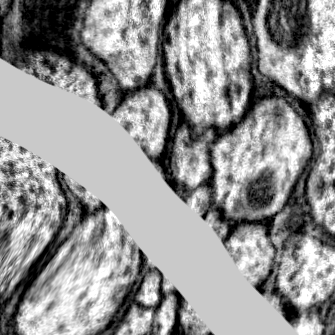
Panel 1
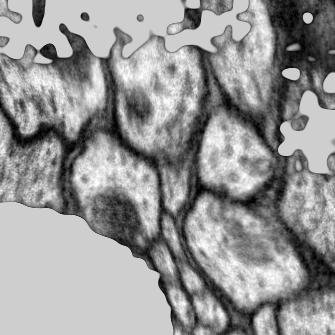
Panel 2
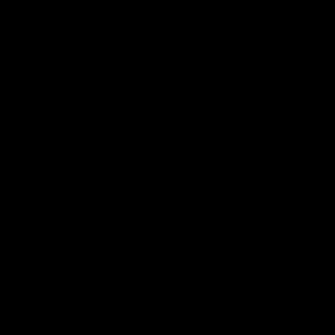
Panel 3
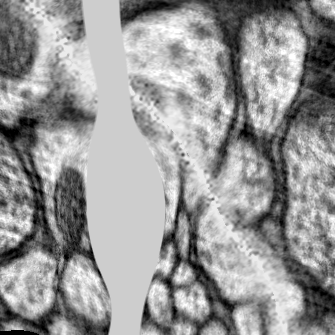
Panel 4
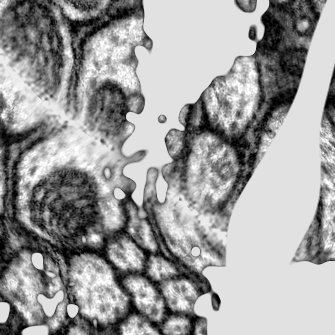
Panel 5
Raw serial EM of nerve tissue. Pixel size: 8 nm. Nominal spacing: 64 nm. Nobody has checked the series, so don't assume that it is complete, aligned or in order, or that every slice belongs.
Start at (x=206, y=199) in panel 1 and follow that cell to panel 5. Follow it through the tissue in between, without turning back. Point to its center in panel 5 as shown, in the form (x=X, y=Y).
(x=137, y=227)

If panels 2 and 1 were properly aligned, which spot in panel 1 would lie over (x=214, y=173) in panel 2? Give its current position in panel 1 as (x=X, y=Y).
(x=150, y=145)

